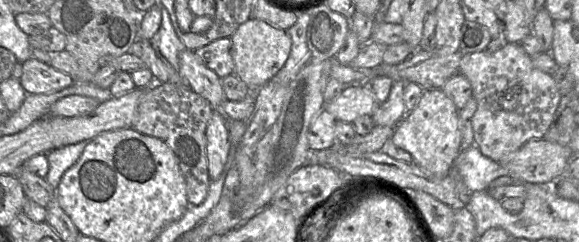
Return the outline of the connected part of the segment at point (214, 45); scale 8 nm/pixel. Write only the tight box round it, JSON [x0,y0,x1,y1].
[194,37,235,78]

